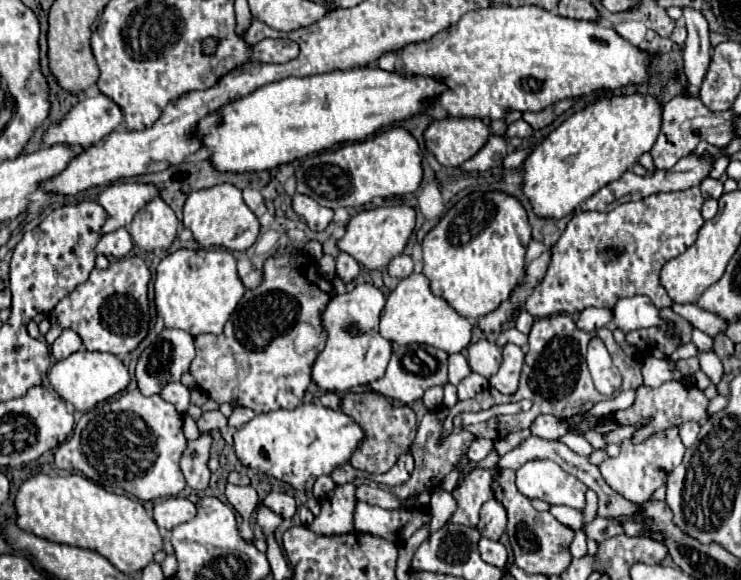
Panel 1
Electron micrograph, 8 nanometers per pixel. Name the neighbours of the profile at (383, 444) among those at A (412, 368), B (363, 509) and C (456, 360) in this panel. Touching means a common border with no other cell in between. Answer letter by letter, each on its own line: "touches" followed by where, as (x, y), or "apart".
A: touches (386, 397)
B: apart
C: apart

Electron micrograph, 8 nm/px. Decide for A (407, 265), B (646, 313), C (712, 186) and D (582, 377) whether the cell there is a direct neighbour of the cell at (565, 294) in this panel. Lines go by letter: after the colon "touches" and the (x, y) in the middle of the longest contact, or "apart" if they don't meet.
A: apart
B: touches (636, 295)
C: touches (701, 192)
D: touches (555, 314)

